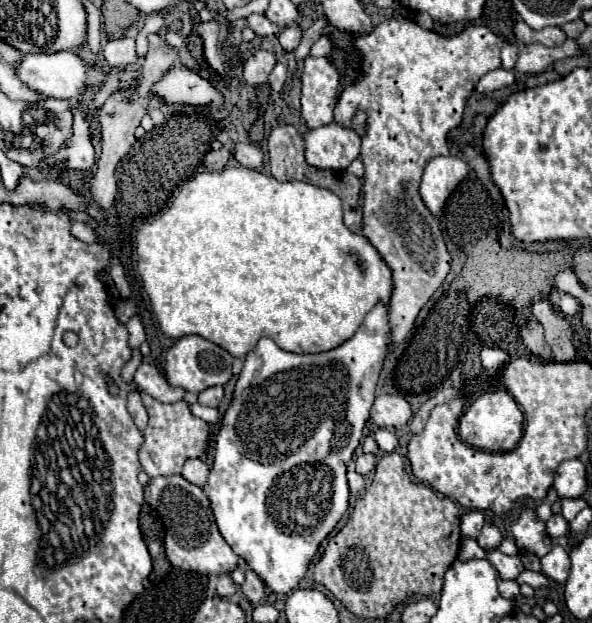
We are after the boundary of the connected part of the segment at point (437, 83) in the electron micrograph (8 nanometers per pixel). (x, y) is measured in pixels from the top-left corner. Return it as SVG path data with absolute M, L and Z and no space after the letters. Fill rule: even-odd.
M390 18L374 28L372 34L354 36L356 50L362 54L364 74L340 94L334 110L334 120L352 128L356 112L366 114L366 130L362 136L360 160L364 164L364 236L378 250L386 266L392 270L392 296L390 296L390 324L392 344L400 344L412 330L414 320L430 296L442 286L450 272L450 254L446 250L440 224L424 206L418 184L428 160L448 154L446 136L462 122L462 112L476 82L490 70L500 68L500 50L504 42L488 26L470 26L462 34L444 38L436 32L420 28L408 18Z

